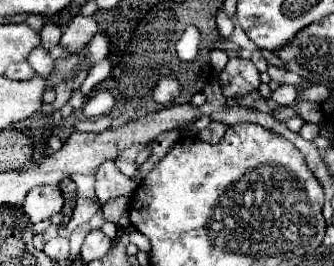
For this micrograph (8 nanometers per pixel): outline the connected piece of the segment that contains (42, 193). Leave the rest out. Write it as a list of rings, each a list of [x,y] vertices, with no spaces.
[[[44,185],[44,187],[32,189],[24,201],[24,211],[32,223],[50,219],[52,215],[60,213],[62,207],[64,207],[64,197],[62,197],[60,189],[54,185]]]

